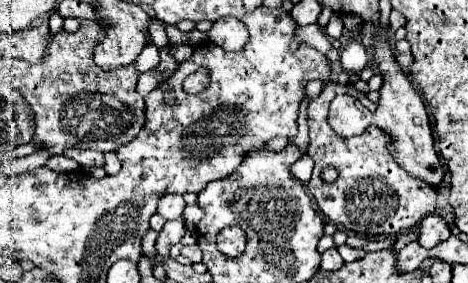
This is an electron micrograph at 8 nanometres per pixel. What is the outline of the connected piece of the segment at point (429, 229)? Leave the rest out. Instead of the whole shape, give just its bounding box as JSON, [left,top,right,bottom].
[418,214,450,250]

